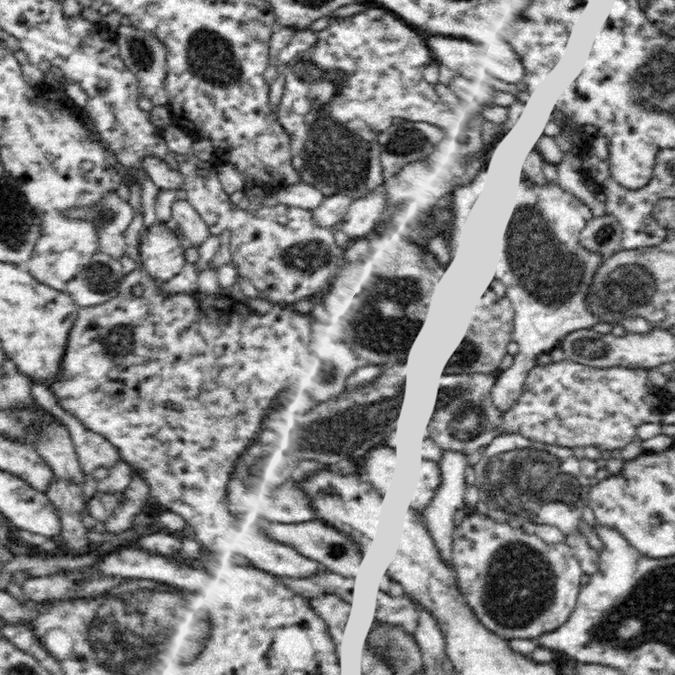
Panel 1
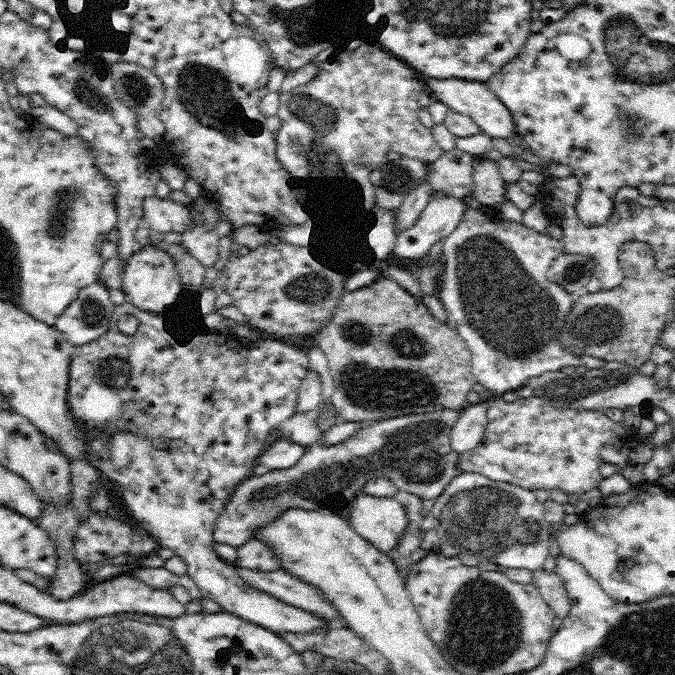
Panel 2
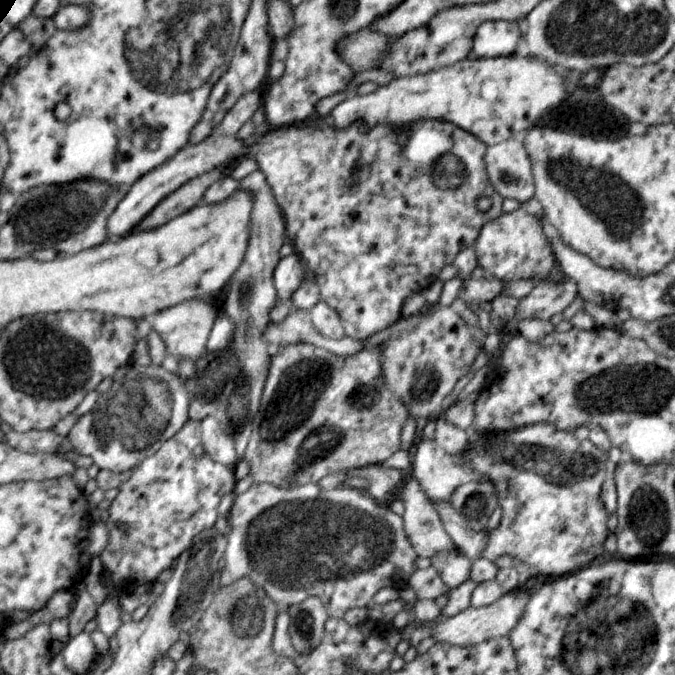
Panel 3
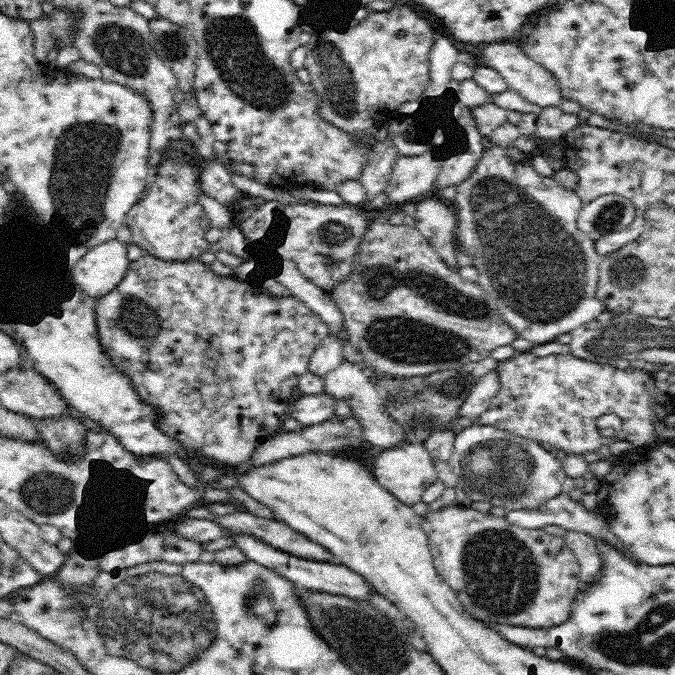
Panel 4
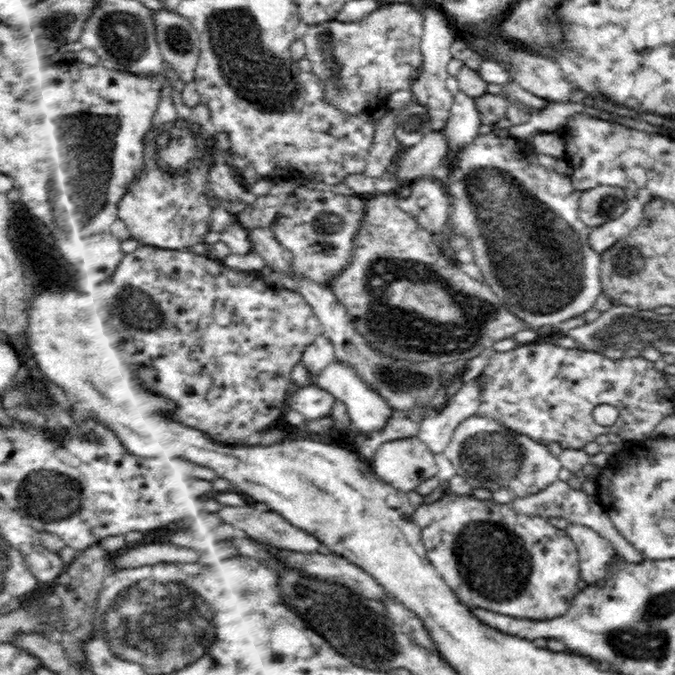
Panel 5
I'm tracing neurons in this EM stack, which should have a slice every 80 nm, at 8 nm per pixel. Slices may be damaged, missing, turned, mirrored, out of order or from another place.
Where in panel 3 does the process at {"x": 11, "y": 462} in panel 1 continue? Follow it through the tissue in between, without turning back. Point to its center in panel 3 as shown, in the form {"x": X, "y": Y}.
{"x": 424, "y": 0}

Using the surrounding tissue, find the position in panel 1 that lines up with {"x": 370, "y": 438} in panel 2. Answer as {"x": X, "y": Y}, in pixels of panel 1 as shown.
{"x": 382, "y": 384}

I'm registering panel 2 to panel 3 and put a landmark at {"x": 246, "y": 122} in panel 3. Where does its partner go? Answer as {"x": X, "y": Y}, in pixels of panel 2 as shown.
{"x": 174, "y": 565}

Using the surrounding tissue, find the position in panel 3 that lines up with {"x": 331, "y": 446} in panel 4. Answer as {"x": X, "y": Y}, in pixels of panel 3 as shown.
{"x": 246, "y": 278}

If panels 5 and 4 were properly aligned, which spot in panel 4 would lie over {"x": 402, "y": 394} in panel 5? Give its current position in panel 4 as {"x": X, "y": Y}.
{"x": 404, "y": 400}

